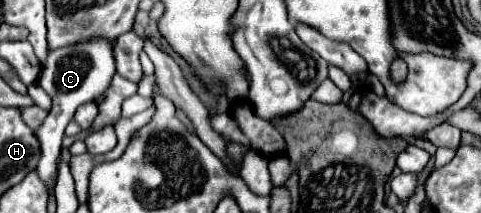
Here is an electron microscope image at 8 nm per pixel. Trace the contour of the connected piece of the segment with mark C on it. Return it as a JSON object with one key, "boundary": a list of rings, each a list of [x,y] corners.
{"boundary":[[[89,40],[87,44],[73,44],[67,48],[59,48],[59,50],[51,52],[47,62],[43,64],[39,84],[55,100],[55,104],[49,110],[49,116],[43,122],[43,128],[39,128],[35,134],[39,136],[39,142],[43,146],[43,158],[37,164],[37,172],[39,172],[39,176],[43,176],[43,180],[49,188],[55,184],[57,156],[61,152],[63,132],[65,132],[67,124],[71,122],[77,106],[101,96],[109,88],[115,72],[117,72],[115,56],[113,56],[113,48],[111,48],[109,40]]]}

